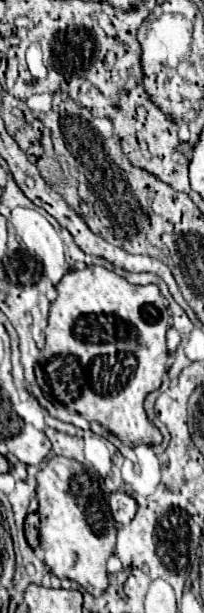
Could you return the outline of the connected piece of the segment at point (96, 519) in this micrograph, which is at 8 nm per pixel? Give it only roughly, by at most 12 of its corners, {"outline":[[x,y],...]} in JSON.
{"outline":[[52,457],[36,483],[44,563],[94,597],[116,527],[100,473]]}

